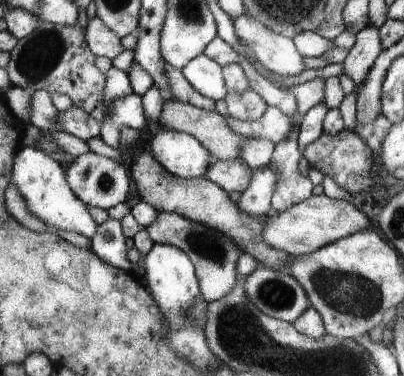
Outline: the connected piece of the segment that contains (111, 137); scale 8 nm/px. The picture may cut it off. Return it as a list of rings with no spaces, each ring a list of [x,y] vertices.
[[[137,94],[125,95],[107,103],[107,115],[102,116],[99,136],[110,147],[118,147],[122,129],[140,130],[146,125],[142,98]]]

